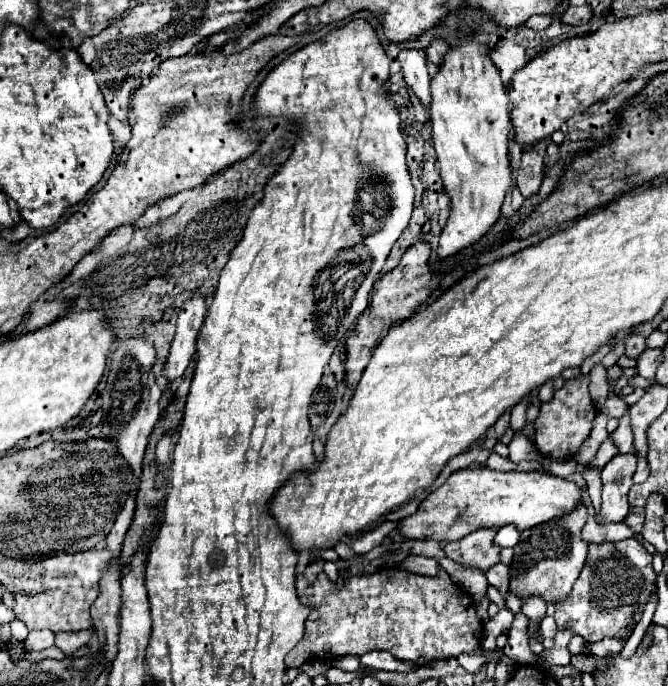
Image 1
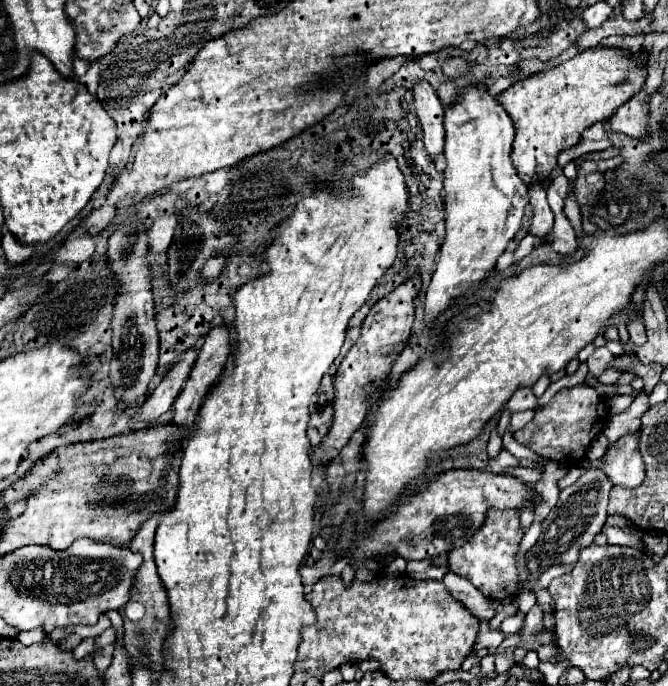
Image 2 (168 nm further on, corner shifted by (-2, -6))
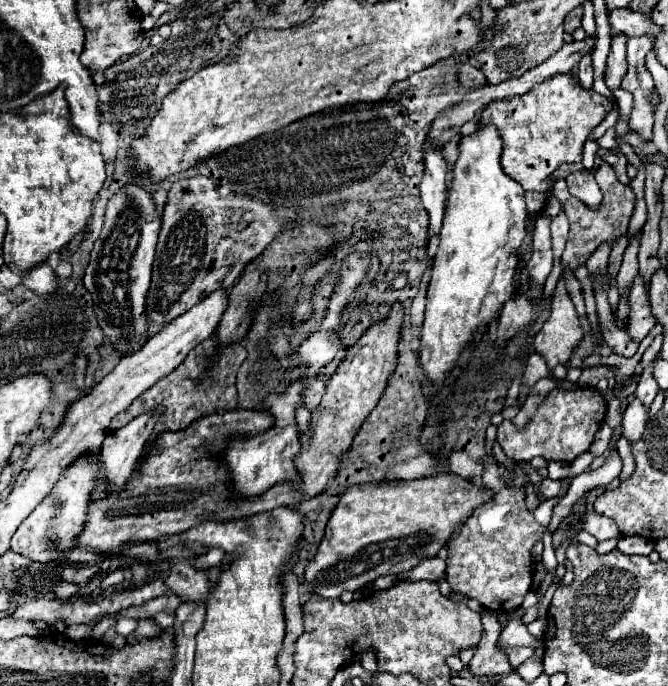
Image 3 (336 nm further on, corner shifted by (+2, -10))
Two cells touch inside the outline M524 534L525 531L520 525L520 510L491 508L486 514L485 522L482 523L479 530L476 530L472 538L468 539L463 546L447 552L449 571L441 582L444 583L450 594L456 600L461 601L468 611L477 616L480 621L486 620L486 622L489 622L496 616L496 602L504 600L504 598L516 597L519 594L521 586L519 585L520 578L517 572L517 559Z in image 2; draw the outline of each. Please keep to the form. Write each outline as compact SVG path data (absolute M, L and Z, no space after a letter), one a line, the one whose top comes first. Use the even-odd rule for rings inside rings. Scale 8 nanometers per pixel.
M491 508L485 522L463 546L447 552L449 571L471 582L484 597L493 602L516 597L521 589L517 572L519 546L525 531L520 525L520 510Z
M448 571L441 580L450 594L461 601L471 614L489 622L496 616L496 602L484 597L471 582Z

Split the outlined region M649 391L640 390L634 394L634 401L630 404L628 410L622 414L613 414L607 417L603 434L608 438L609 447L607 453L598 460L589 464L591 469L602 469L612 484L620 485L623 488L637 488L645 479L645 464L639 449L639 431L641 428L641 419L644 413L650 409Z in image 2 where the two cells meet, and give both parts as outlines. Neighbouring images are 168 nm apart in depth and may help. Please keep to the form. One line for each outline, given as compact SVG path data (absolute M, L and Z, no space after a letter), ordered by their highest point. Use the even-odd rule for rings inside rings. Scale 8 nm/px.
M640 390L634 394L634 401L630 404L628 410L622 414L613 414L607 417L603 434L608 438L609 445L614 444L624 434L634 433L640 431L641 419L644 413L650 409L649 391Z
M639 431L624 434L607 453L589 464L591 469L602 469L612 484L623 488L637 488L645 479L645 464L639 449Z

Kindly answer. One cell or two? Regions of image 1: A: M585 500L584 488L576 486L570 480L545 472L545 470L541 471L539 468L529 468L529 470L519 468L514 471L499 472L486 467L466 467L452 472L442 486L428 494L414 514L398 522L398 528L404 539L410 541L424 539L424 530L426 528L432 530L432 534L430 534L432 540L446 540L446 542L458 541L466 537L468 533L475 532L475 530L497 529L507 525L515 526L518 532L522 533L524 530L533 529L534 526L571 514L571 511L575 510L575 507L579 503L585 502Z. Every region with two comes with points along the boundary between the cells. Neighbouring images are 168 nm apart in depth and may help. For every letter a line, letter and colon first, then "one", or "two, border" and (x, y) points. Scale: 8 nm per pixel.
A: one

